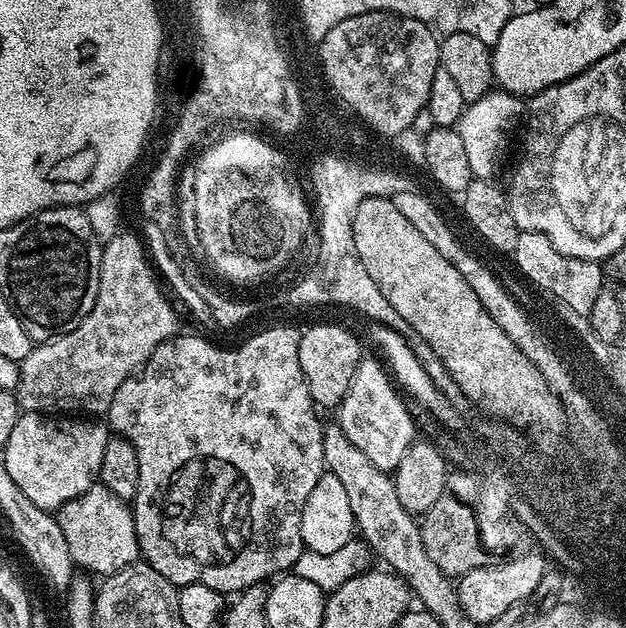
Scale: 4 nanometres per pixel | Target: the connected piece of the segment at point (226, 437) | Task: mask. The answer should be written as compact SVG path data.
M298 327L292 331L279 328L279 331L264 332L249 344L240 343L236 348L218 348L203 336L176 334L157 345L150 358L143 361L142 368L125 378L125 382L121 382L121 386L113 394L113 402L105 413L106 423L114 435L129 441L137 454L139 477L133 511L139 554L150 568L157 570L157 574L161 574L169 583L176 586L204 584L213 586L213 590L224 594L238 594L244 588L262 585L280 574L290 573L294 569L295 560L301 558L305 550L301 538L301 510L305 510L305 498L309 498L313 486L317 486L317 478L325 471L325 426L323 422L319 422L319 416L315 413L317 405L309 394L305 374L301 374L301 360L297 358L299 333Z

